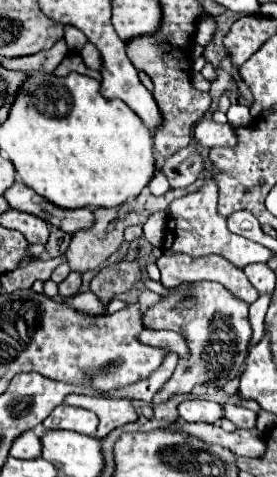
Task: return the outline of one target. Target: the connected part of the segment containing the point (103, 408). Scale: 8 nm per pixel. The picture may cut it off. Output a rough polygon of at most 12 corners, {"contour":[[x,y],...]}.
{"contour":[[67,395],[65,405],[99,417],[97,437],[137,419],[127,399]]}

